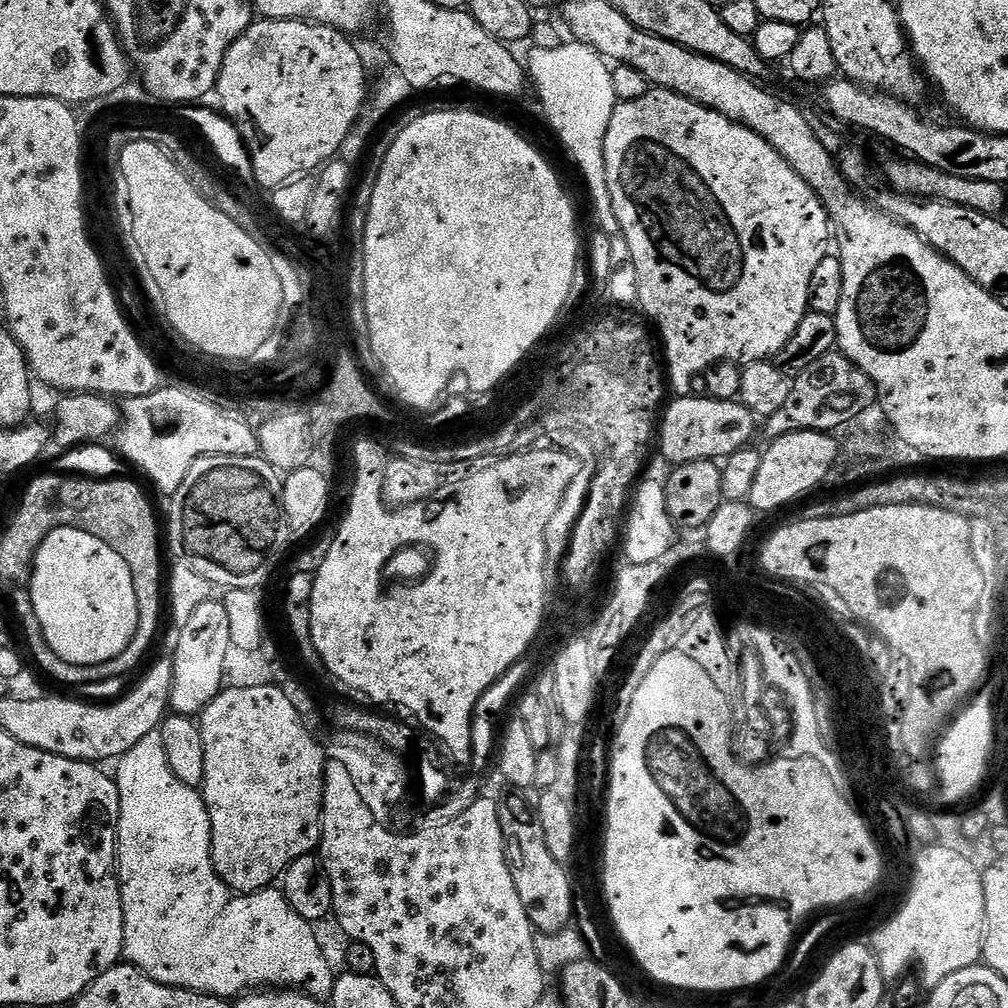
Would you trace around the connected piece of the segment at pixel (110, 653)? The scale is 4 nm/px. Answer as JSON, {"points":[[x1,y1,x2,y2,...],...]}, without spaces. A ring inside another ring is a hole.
{"points":[[56,528,36,551,30,573,31,601,46,642,68,664,94,667,116,659,140,627,136,583,118,554,102,538,77,528]]}

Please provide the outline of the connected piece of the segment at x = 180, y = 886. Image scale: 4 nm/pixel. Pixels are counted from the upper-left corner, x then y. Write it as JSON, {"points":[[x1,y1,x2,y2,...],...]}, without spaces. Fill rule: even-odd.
{"points":[[160,730,146,734,138,746,134,746,126,755,119,757,115,765,114,779,120,791,120,821,118,822,118,838,116,839,116,859,118,861,118,875,120,878,120,897,124,907,124,956,127,963,142,970,154,982,162,982,171,988,185,988,211,996,225,998,239,998,253,990,303,990,311,996,321,998,331,997,334,983,334,971,328,965,324,952,320,949,320,940,316,937,313,925,302,914,298,914,290,906,283,891,272,886,263,892,241,894,232,891,224,885,212,861,212,823,208,807,203,795,197,789,191,788,174,774,170,768,170,761,166,754,166,744]]}

